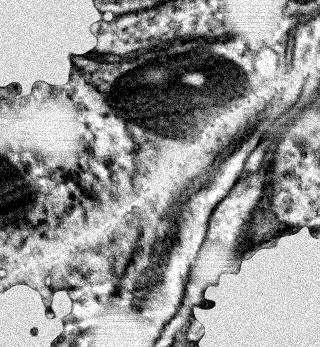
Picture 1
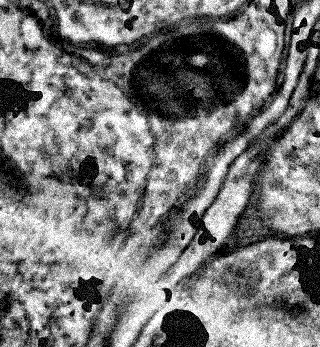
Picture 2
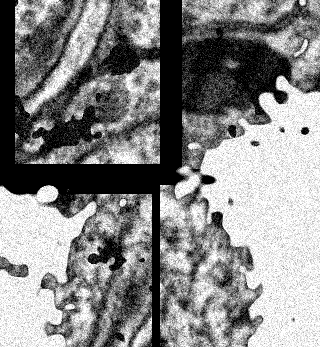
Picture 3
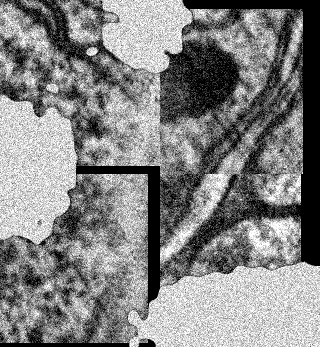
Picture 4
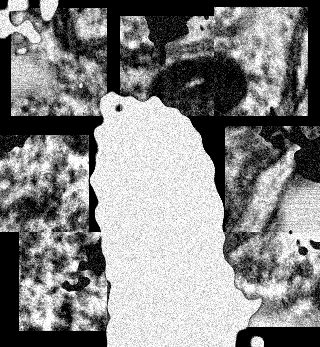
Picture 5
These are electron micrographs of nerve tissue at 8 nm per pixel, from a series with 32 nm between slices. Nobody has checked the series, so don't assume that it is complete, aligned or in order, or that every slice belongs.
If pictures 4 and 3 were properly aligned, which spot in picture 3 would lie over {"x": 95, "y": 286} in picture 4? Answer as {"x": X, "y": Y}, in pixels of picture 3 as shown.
{"x": 99, "y": 290}

